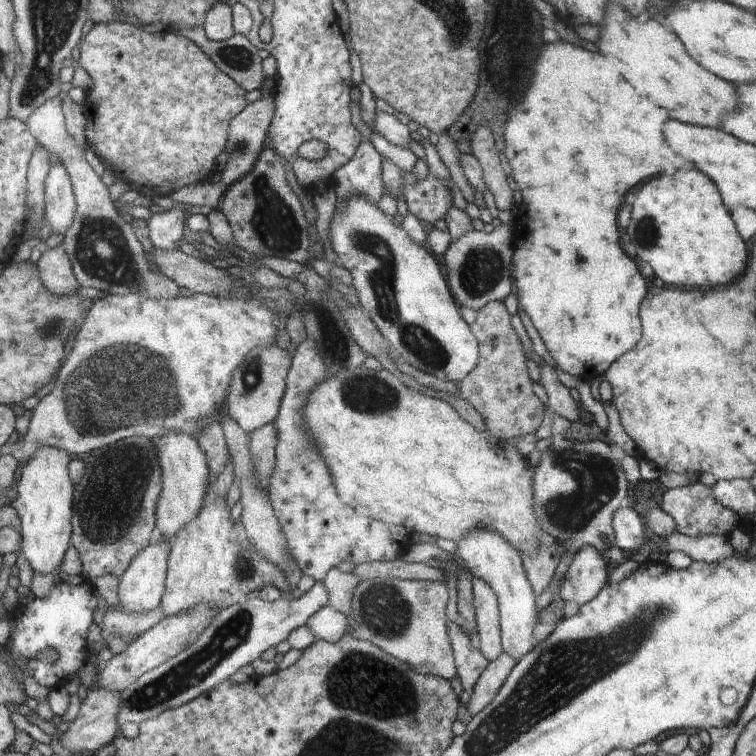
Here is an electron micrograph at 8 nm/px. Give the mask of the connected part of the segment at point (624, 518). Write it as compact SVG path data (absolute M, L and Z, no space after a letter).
M634 508L616 509L614 516L616 546L625 554L638 550L644 544L644 536L646 536L644 526L644 518Z

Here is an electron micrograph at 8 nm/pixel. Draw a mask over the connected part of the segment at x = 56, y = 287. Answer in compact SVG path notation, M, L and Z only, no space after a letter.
M63 246L44 250L39 260L39 268L44 284L52 294L68 296L74 294L74 290L80 288L78 279L72 268L71 257Z

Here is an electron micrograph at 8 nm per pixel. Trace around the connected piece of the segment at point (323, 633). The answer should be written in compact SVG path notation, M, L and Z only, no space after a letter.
M330 604L320 608L308 618L308 630L317 640L336 644L347 632L346 615Z

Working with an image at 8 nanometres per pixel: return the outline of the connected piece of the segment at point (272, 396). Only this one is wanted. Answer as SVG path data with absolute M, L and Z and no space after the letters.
M278 345L262 346L247 353L246 360L238 366L231 380L230 396L225 405L227 412L244 432L252 432L279 416L279 408L287 390L287 376L291 367L291 354Z

